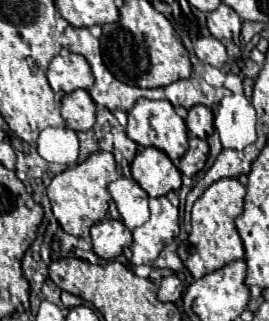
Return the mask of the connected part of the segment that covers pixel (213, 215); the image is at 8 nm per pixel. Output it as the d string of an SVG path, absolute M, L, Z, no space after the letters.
M222 178L210 184L204 194L194 202L192 208L192 230L186 244L180 244L178 254L190 274L198 280L232 260L244 258L244 244L234 226L234 220L240 216L244 206L246 188L236 178Z

